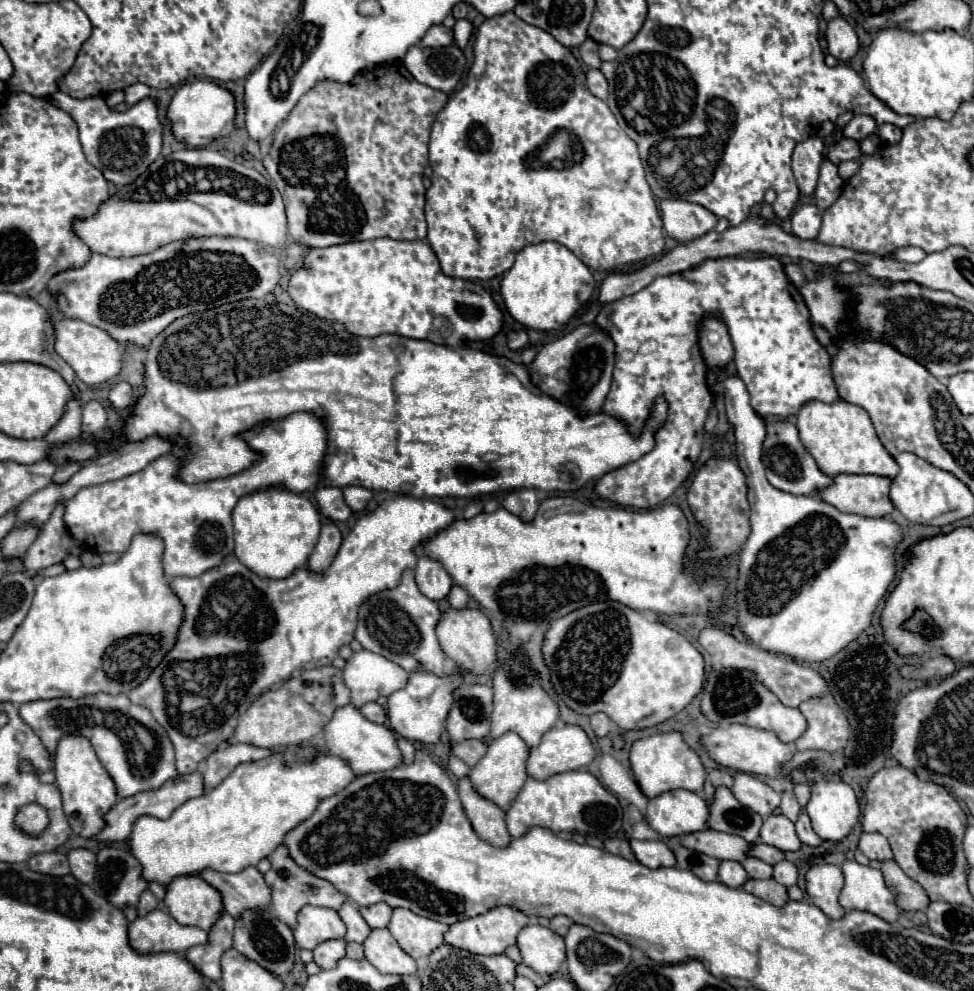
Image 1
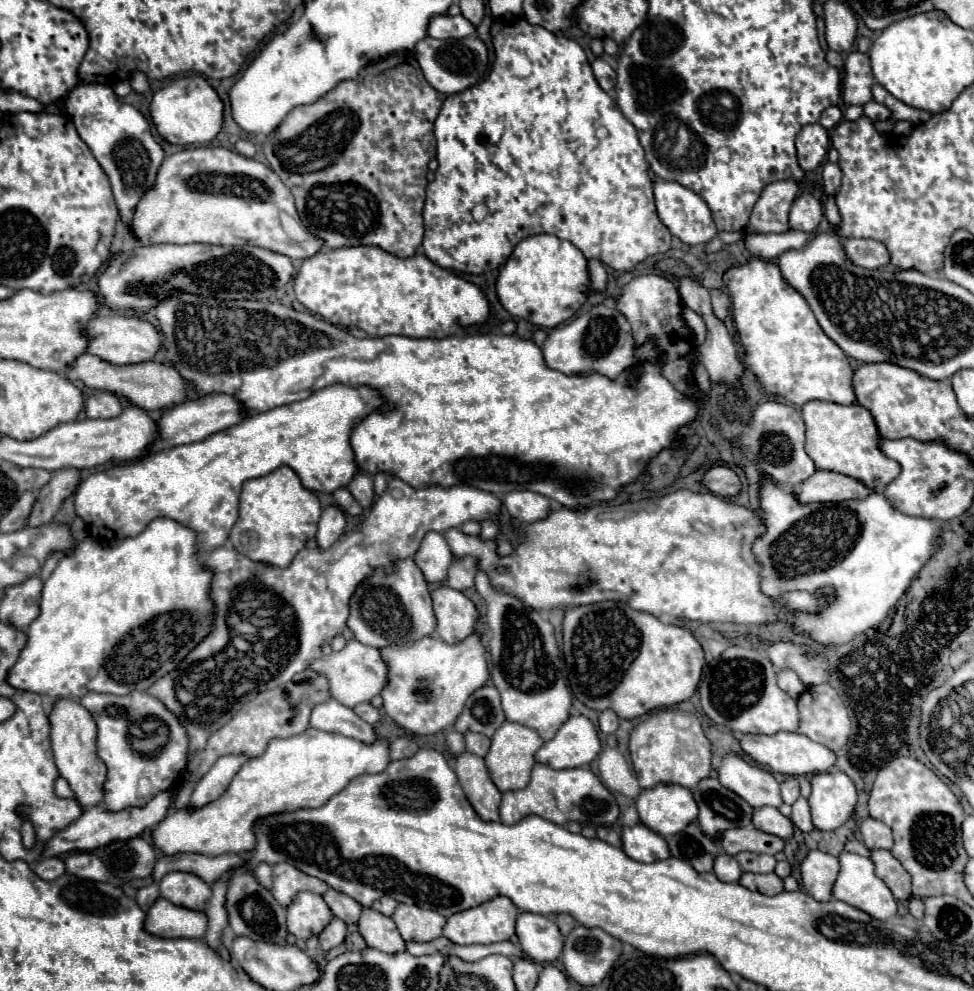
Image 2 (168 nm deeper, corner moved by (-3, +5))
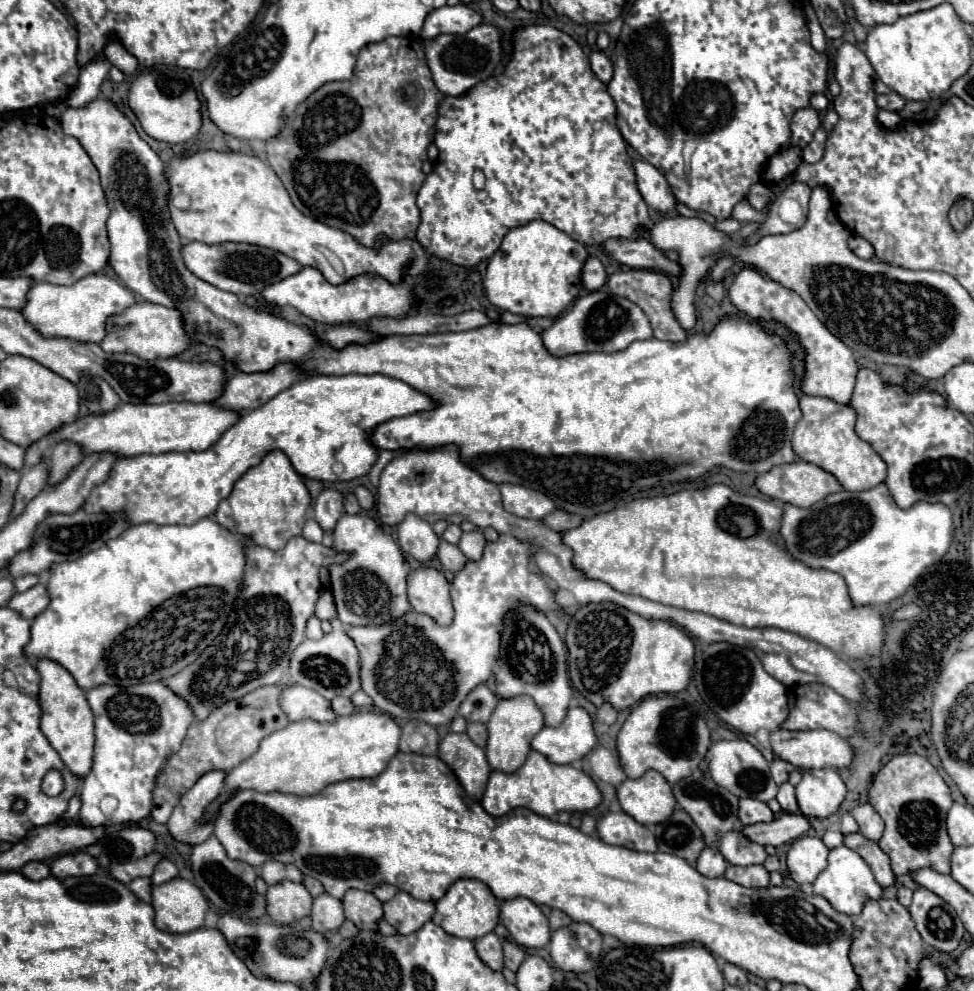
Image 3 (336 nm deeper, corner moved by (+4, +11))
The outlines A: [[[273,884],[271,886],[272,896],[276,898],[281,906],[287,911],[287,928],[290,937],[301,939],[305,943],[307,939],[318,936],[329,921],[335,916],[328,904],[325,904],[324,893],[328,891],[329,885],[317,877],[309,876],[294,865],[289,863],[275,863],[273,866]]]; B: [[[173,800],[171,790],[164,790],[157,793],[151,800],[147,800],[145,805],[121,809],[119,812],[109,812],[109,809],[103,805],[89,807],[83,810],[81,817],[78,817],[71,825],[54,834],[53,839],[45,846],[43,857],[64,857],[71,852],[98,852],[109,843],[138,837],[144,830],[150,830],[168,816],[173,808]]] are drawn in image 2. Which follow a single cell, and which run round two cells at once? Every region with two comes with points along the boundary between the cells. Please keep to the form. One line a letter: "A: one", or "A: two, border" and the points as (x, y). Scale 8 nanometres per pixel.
A: two, border (322, 896), (304, 890), (299, 892), (286, 908)
B: one

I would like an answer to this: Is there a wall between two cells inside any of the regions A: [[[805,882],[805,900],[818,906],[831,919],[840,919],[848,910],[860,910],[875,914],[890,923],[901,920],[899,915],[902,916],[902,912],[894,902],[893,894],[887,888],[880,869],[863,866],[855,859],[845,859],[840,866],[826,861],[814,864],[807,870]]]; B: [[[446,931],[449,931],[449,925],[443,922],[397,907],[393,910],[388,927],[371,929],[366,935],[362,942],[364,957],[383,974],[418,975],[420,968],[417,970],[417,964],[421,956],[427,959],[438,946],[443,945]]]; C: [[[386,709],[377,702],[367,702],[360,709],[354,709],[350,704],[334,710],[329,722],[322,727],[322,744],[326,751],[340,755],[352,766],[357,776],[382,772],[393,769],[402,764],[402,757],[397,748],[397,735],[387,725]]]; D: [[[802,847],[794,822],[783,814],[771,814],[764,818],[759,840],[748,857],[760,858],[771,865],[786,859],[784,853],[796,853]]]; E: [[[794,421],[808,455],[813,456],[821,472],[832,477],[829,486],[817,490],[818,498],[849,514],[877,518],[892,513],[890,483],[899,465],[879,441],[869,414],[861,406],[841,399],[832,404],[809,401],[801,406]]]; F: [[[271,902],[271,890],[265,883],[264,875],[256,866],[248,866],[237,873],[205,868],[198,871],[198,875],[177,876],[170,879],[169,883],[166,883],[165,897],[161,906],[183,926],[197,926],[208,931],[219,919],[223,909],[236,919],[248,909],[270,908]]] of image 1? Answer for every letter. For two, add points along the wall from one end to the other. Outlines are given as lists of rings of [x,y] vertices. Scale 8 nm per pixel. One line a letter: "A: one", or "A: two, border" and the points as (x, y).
A: two, border (840, 866), (843, 884), (838, 893), (837, 900), (846, 910)
B: two, border (388, 927), (387, 929), (396, 943), (417, 961)
C: two, border (360, 709), (360, 713), (364, 717), (376, 723), (386, 724)
D: two, border (759, 840), (769, 845), (774, 845), (784, 852)
E: two, border (832, 477), (838, 473), (852, 473), (881, 475), (890, 479)
F: two, border (197, 876), (204, 879), (220, 895), (221, 905), (224, 908)

